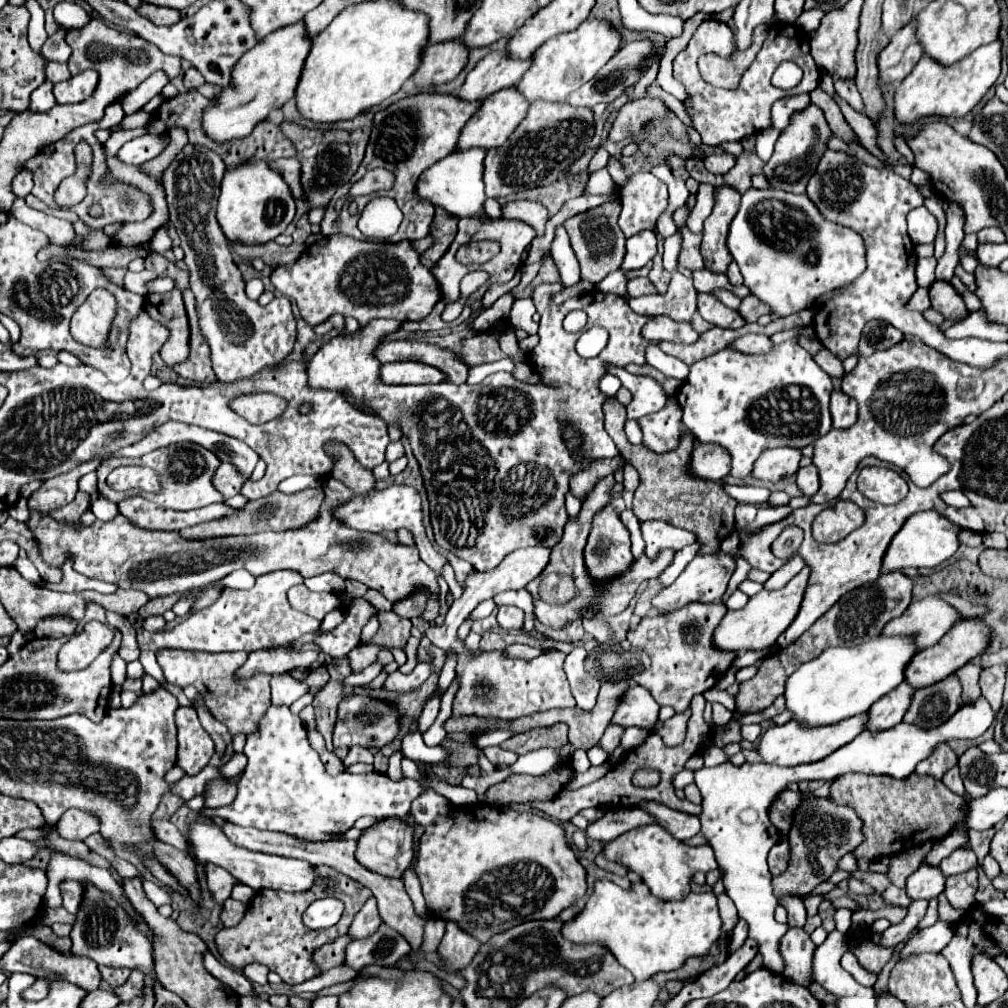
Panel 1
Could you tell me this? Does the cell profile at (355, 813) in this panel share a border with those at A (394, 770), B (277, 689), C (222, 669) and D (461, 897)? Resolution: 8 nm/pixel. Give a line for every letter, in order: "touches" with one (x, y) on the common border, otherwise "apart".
A: touches (393, 779)
B: touches (280, 705)
C: touches (258, 721)
D: touches (440, 795)

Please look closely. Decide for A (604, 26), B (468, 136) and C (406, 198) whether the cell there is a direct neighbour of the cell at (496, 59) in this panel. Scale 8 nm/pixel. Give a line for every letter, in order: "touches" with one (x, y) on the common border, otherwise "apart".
A: touches (525, 71)
B: touches (498, 91)
C: touches (467, 99)

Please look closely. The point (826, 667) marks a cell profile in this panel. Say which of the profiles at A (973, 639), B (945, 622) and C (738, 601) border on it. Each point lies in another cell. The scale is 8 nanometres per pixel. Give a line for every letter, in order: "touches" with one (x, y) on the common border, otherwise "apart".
A: touches (909, 662)
B: touches (904, 635)
C: apart

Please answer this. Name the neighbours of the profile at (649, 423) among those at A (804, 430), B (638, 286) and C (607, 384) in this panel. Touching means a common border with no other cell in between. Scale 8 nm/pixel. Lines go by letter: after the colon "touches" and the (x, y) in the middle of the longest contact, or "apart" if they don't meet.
A: touches (681, 411)
B: apart
C: apart

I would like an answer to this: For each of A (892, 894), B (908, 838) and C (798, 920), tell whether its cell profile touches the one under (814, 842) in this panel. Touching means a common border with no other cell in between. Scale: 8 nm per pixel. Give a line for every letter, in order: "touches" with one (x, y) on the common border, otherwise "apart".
A: apart
B: touches (858, 817)
C: touches (791, 895)

